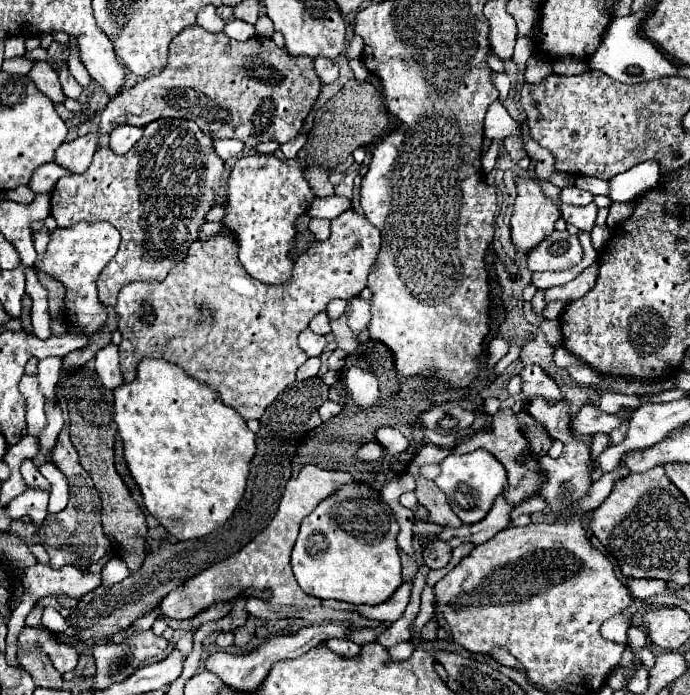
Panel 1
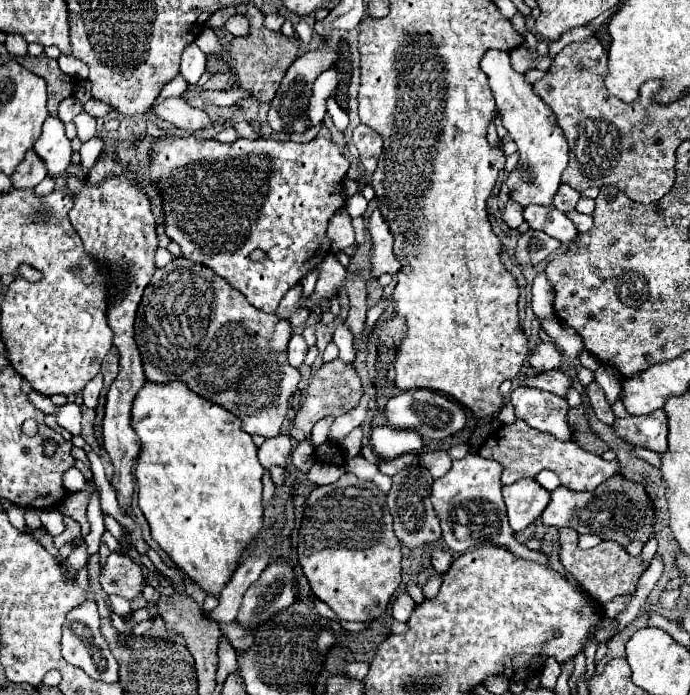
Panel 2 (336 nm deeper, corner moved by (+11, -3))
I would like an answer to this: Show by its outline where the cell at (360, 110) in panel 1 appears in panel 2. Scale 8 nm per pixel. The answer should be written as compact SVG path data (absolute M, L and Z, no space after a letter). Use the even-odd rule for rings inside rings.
M357 217L352 220L355 231L355 241L357 245L364 242L367 233L367 225L363 217Z

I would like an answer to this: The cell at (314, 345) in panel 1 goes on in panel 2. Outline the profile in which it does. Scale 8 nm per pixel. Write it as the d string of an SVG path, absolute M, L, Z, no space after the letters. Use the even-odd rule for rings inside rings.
M292 335L290 343L288 343L288 363L292 367L300 367L304 363L304 357L306 357L306 341L302 335Z

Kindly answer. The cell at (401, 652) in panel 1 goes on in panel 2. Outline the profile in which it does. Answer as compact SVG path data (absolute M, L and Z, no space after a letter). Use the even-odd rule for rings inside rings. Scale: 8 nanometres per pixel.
M350 663L346 669L344 669L344 675L350 677L350 679L364 679L366 673L368 673L370 665L368 663Z

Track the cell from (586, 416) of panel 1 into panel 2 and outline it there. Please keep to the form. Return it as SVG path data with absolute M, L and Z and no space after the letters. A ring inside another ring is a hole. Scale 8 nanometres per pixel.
M656 409L642 417L628 415L624 419L616 419L614 433L626 443L648 447L660 455L668 449L668 419L664 409Z

